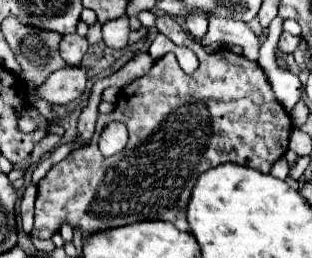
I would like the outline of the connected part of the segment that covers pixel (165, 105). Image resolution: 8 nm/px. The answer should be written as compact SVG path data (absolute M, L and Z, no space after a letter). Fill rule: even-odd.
M159 16L157 30L165 34L173 44L187 46L199 56L199 68L193 74L185 74L177 64L173 52L155 60L153 68L147 76L133 80L119 92L117 106L111 114L99 114L95 134L87 146L77 148L65 160L55 164L47 176L37 184L37 200L35 200L35 224L31 230L31 238L47 240L63 222L71 226L79 226L83 238L97 230L107 230L115 226L125 226L139 220L167 220L177 222L179 230L189 232L185 208L195 186L199 172L209 170L211 166L219 166L223 162L237 162L243 166L251 166L263 174L267 174L275 160L285 156L289 146L289 136L293 132L291 118L285 108L275 98L273 86L265 74L265 70L255 60L247 60L243 54L235 54L231 50L205 52L201 44L197 44L187 30L183 30L173 18ZM111 120L119 120L129 130L129 142L123 152L105 158L99 152L97 140L105 124Z

